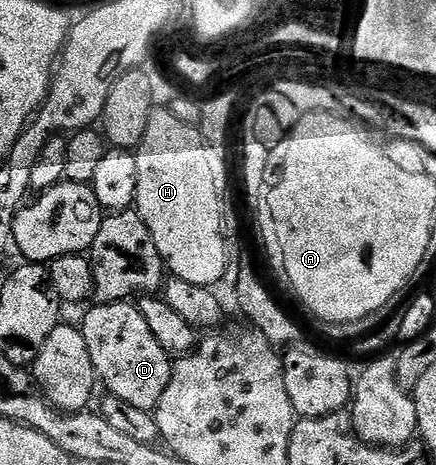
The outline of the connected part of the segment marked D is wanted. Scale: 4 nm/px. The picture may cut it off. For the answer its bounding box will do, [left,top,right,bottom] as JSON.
[79,300,173,411]

